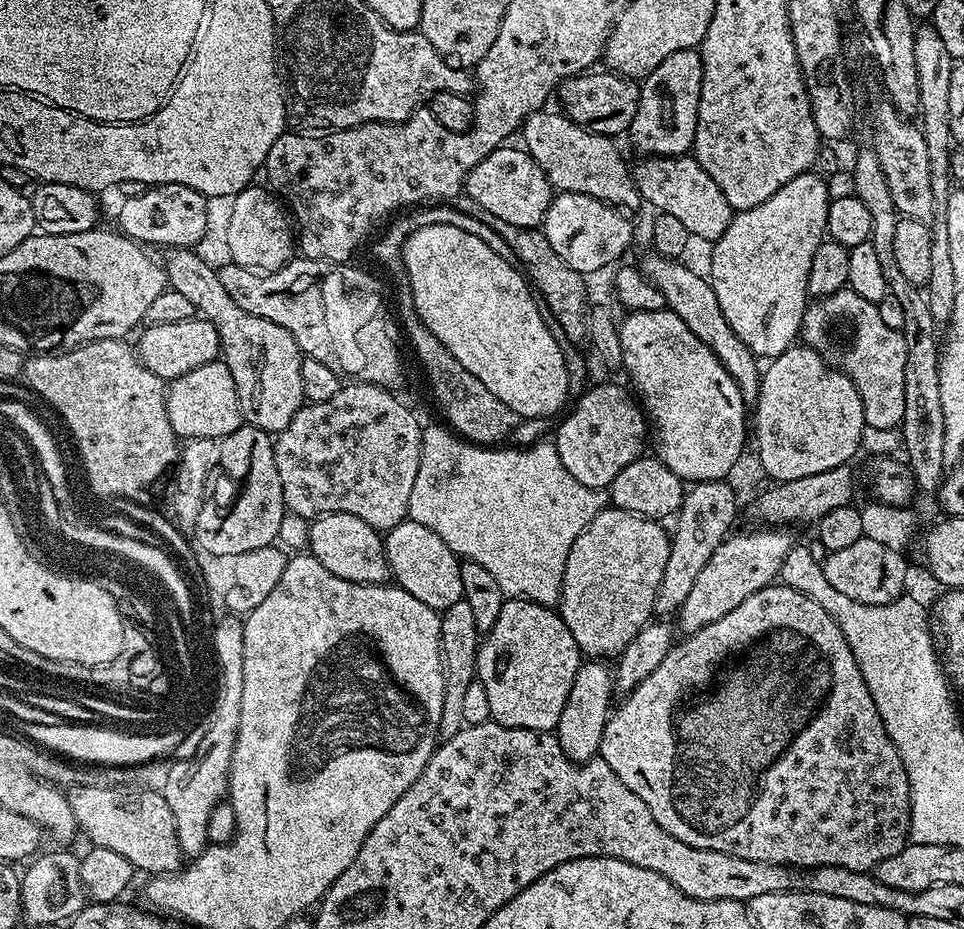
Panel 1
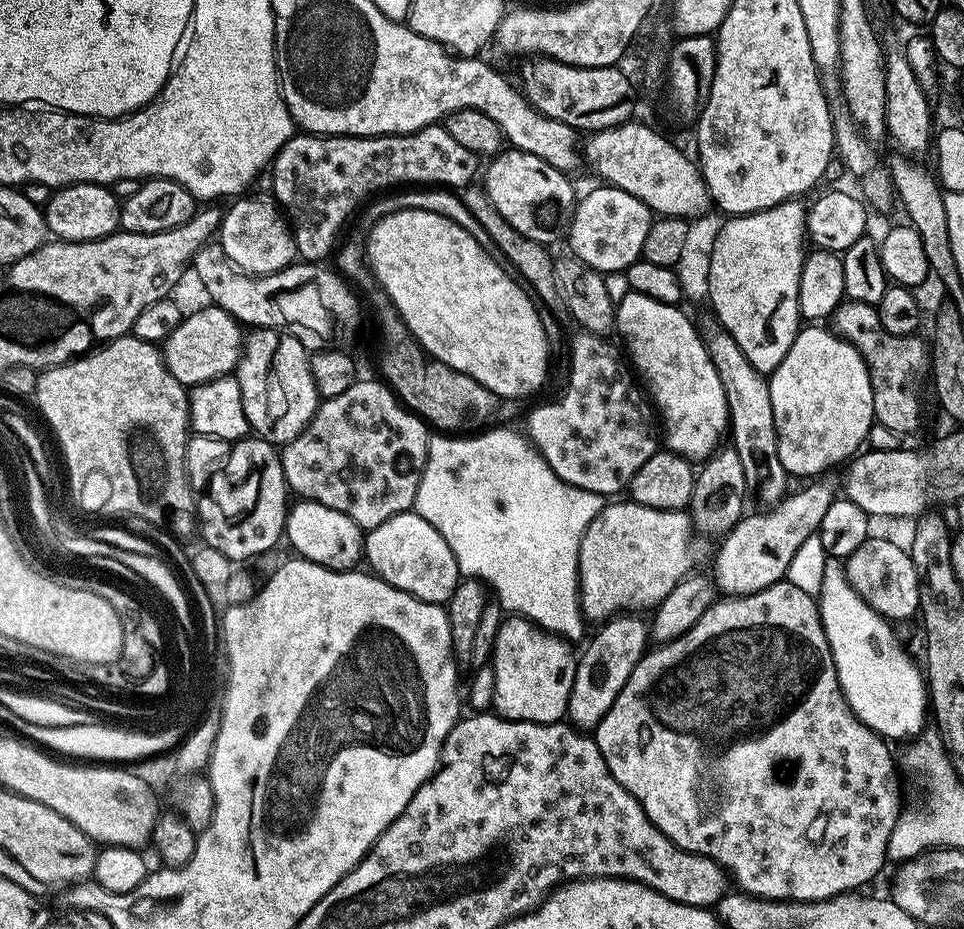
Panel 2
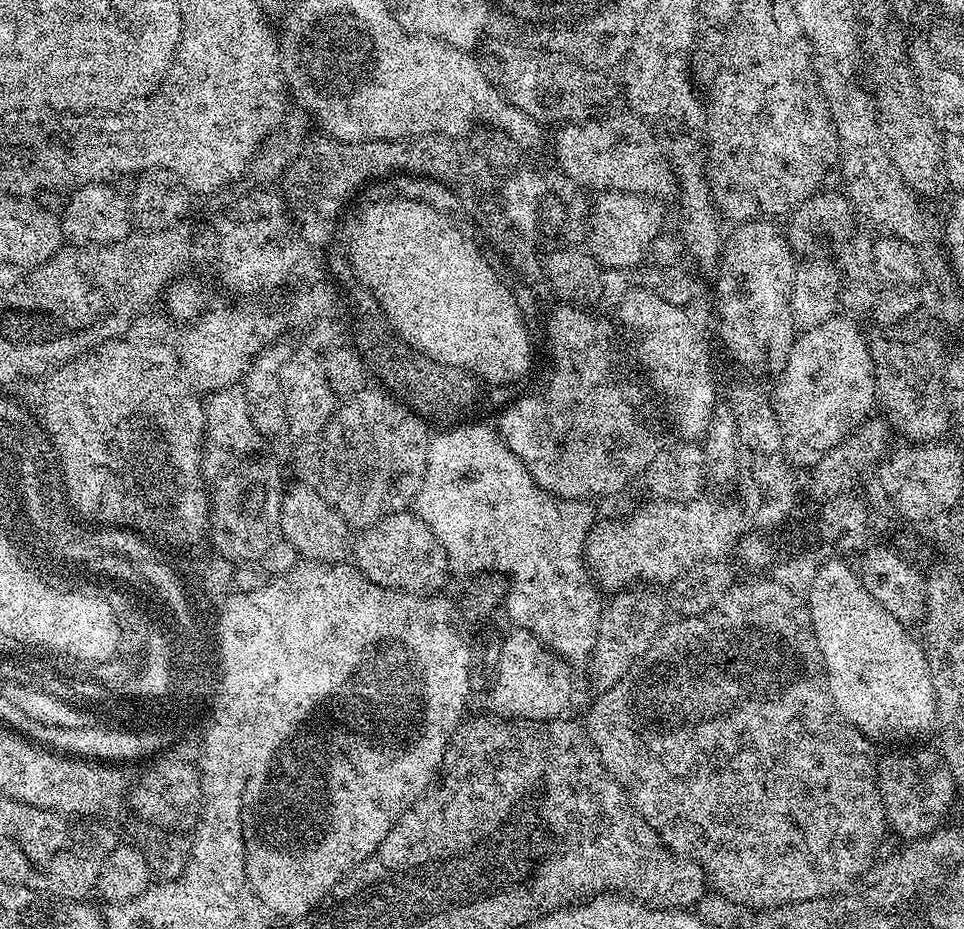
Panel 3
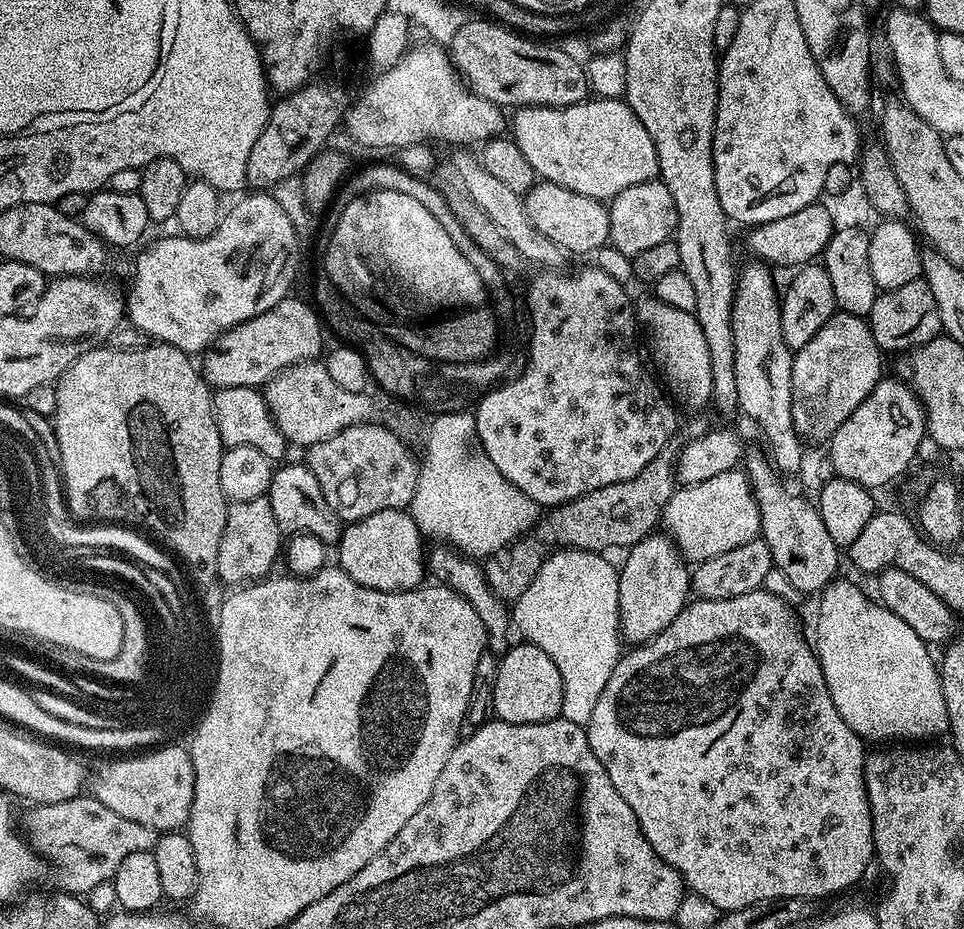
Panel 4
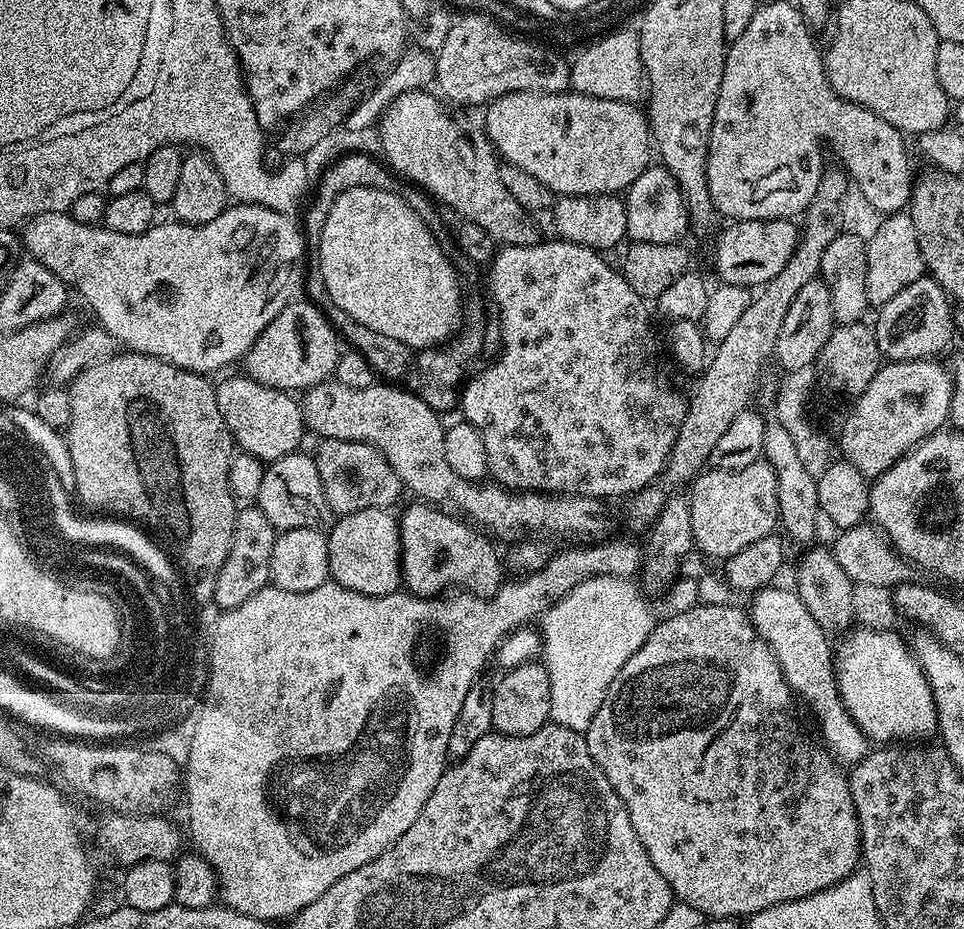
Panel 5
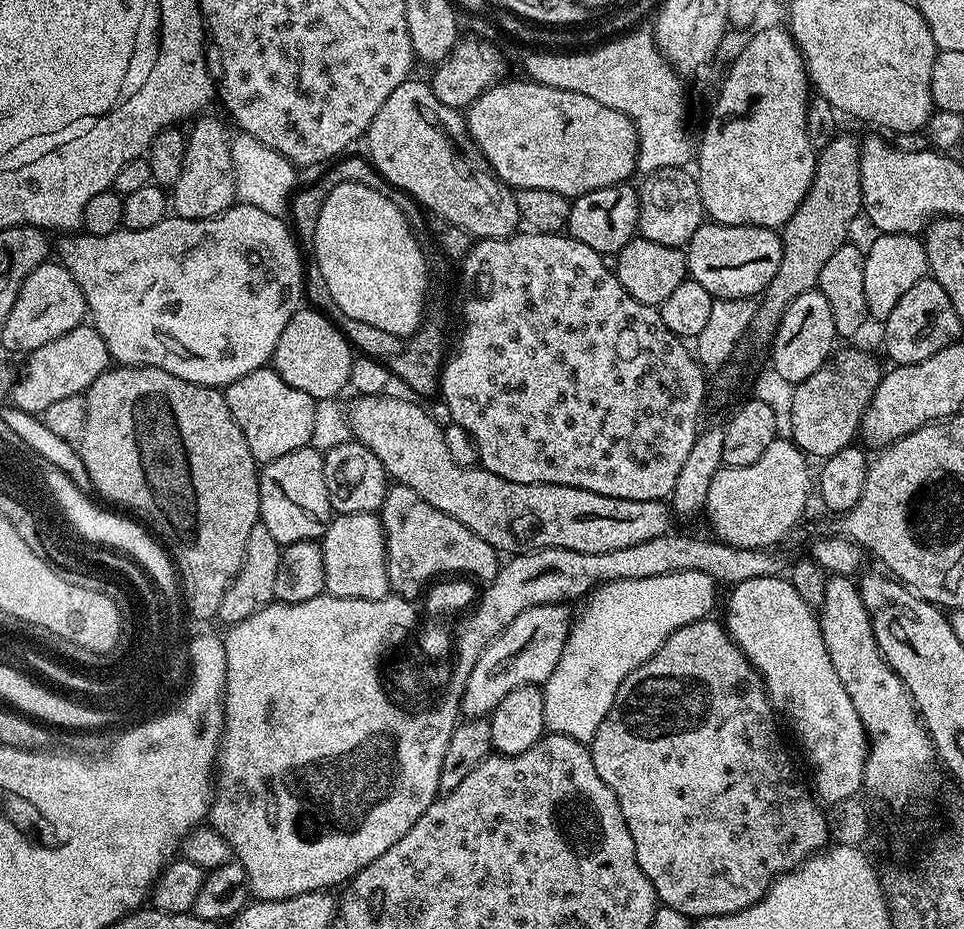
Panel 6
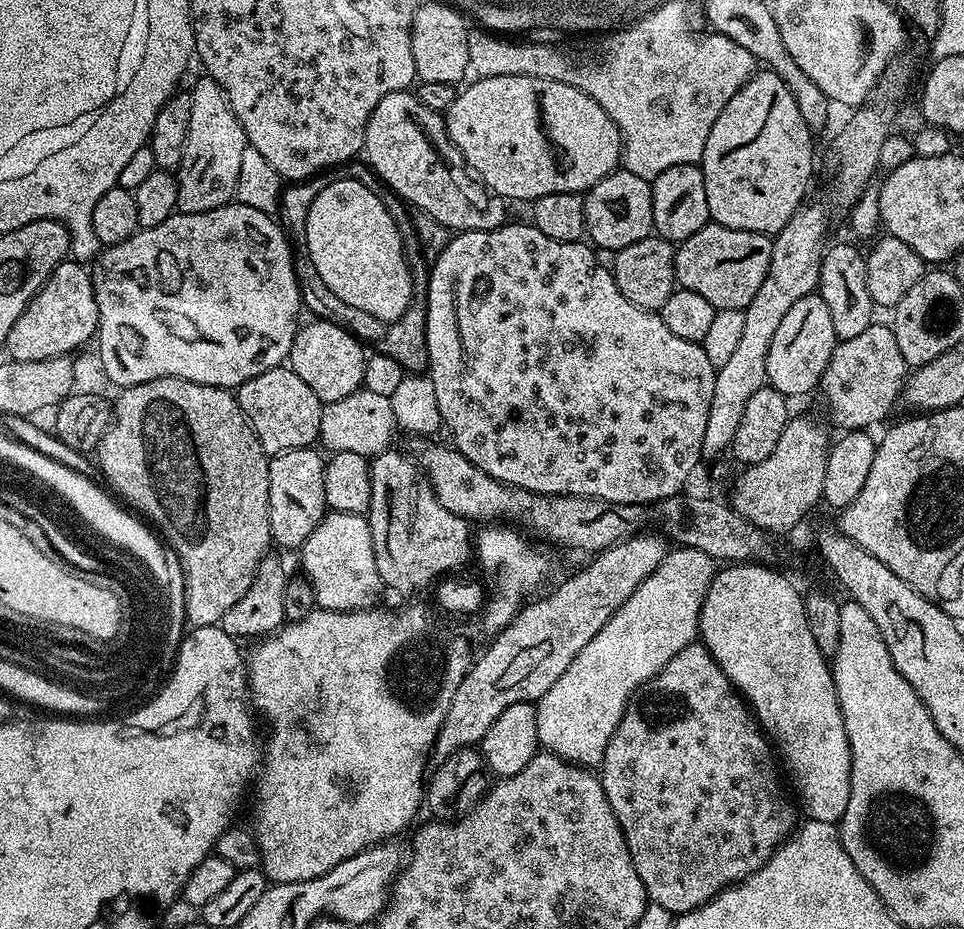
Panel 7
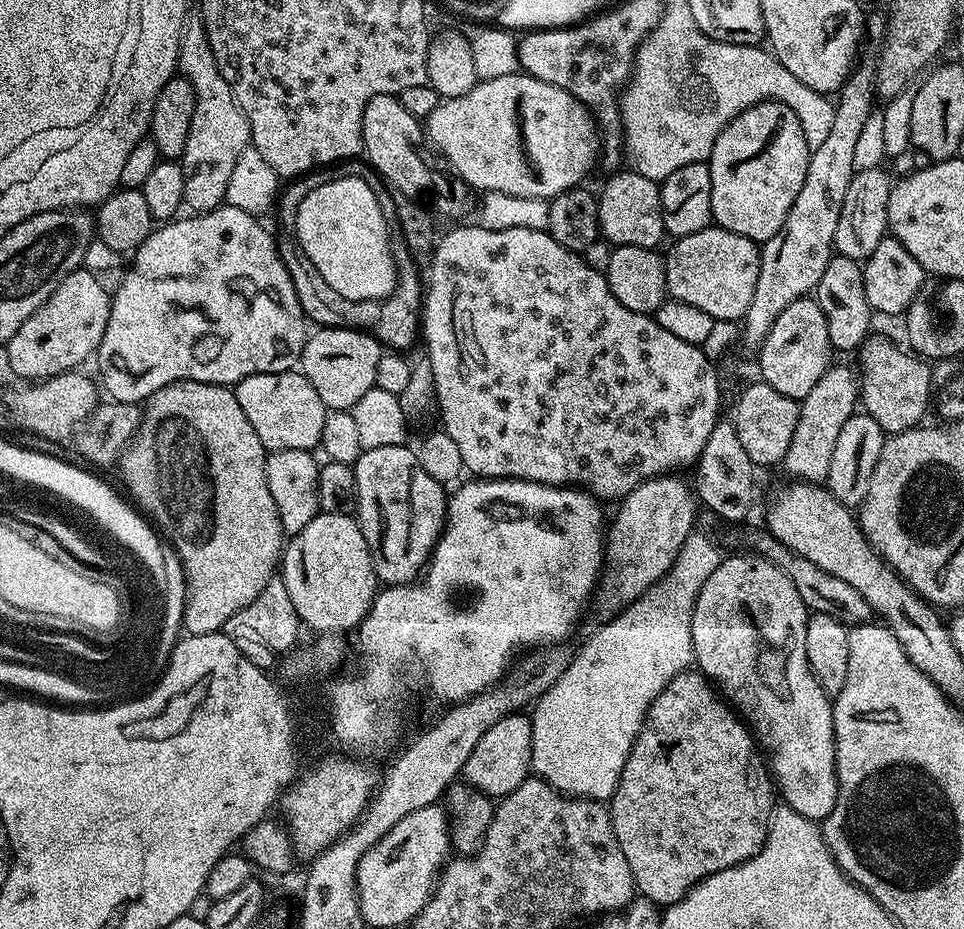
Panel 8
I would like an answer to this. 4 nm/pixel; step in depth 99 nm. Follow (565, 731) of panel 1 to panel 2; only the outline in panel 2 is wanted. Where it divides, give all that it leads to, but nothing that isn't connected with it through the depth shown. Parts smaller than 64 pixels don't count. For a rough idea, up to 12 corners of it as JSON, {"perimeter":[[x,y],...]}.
{"perimeter":[[638,616],[612,617],[577,659],[567,719],[592,730],[647,651]]}

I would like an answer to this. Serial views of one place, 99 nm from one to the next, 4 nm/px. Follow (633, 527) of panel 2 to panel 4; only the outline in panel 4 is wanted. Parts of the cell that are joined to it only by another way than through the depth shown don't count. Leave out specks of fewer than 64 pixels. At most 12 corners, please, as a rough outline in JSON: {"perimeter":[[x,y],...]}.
{"perimeter":[[733,470],[677,487],[662,528],[688,562],[760,536]]}

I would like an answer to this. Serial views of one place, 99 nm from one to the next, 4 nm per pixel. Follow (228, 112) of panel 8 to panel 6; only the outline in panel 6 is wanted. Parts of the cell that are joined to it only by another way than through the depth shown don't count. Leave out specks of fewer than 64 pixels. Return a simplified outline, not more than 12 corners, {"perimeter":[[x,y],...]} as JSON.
{"perimeter":[[229,125],[187,129],[171,211],[214,218],[237,203]]}

